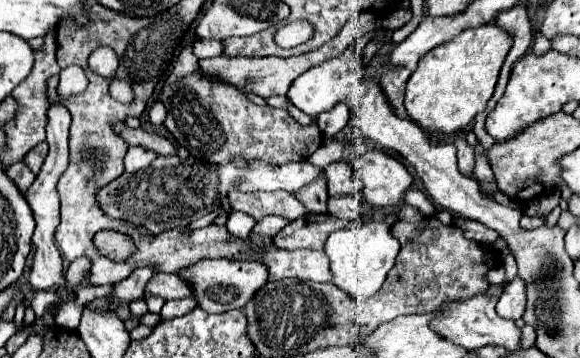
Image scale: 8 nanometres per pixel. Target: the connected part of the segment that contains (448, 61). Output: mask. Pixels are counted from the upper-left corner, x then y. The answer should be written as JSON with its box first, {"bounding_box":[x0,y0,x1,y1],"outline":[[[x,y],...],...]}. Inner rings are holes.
{"bounding_box":[407,20,511,136],"outline":[[[493,20],[479,28],[463,30],[463,34],[455,36],[451,42],[443,42],[443,46],[427,52],[407,82],[407,114],[429,134],[433,130],[443,130],[451,136],[457,130],[463,130],[475,114],[485,110],[489,98],[493,96],[499,70],[507,58],[511,42],[511,32],[495,26]]]}

